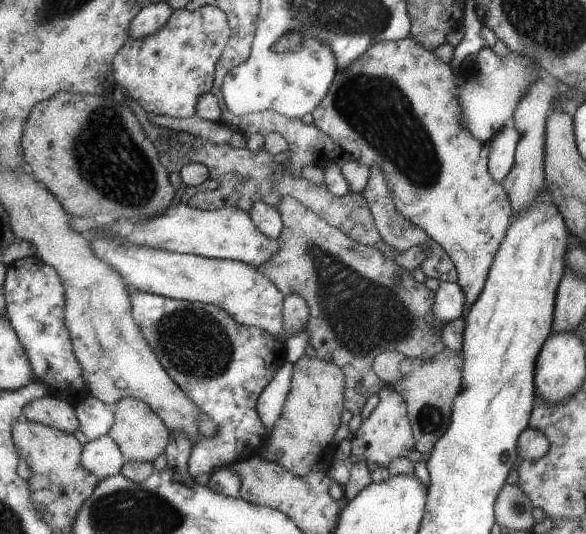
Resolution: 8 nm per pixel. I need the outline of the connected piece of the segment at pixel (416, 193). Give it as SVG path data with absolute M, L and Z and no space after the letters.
M406 37L400 40L376 40L372 46L368 47L362 55L356 58L350 67L338 69L334 80L328 85L325 97L318 102L317 107L311 112L313 125L328 134L333 140L335 147L326 157L327 160L339 159L340 162L355 160L370 170L372 166L379 166L383 172L387 188L390 190L391 199L394 202L396 210L416 226L419 226L432 240L439 244L444 252L451 257L458 270L457 285L462 289L465 301L463 304L463 314L475 302L481 294L484 284L486 284L487 272L494 262L496 251L499 250L499 244L503 242L504 235L510 226L511 204L508 202L508 196L501 183L496 182L488 172L487 159L490 155L489 141L480 142L476 140L466 129L460 126L460 107L457 99L457 86L454 84L454 74L451 68L444 61L440 61L433 52L425 49L416 41Z

